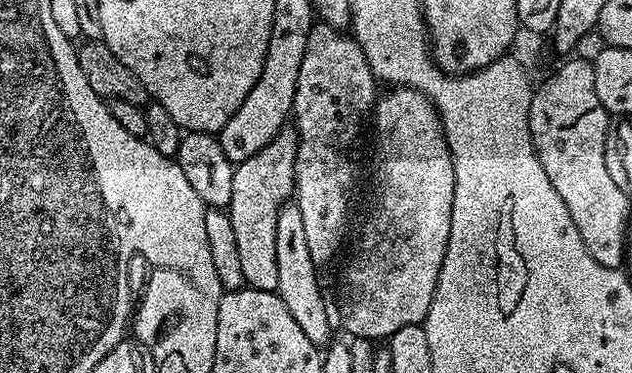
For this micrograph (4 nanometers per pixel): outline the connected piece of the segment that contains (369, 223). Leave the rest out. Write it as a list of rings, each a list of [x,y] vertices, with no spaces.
[[[408,86],[386,91],[371,111],[371,126],[373,122],[377,129],[377,199],[361,222],[361,239],[357,242],[357,255],[345,270],[345,299],[341,302],[341,322],[349,336],[370,340],[387,340],[399,328],[424,323],[439,284],[455,200],[453,157],[433,101]]]

